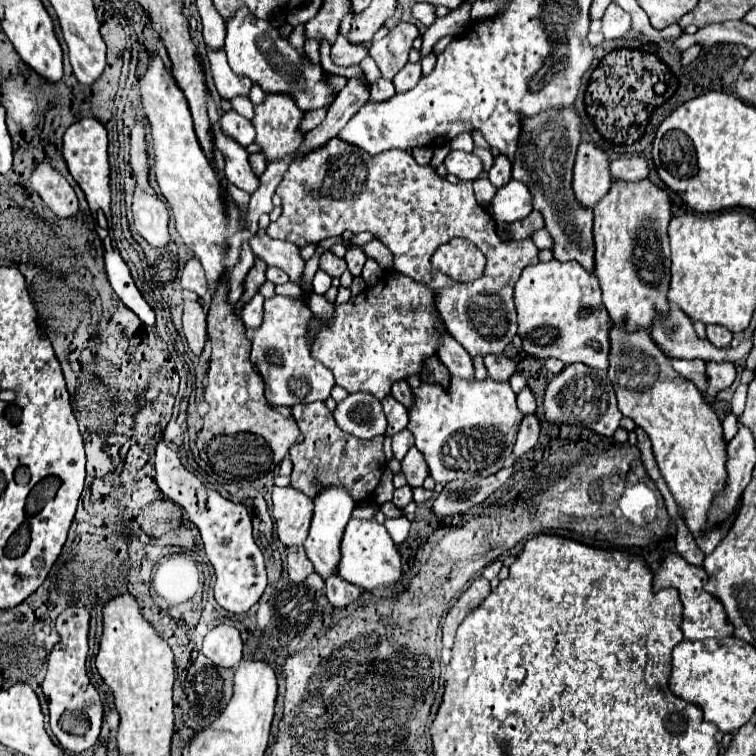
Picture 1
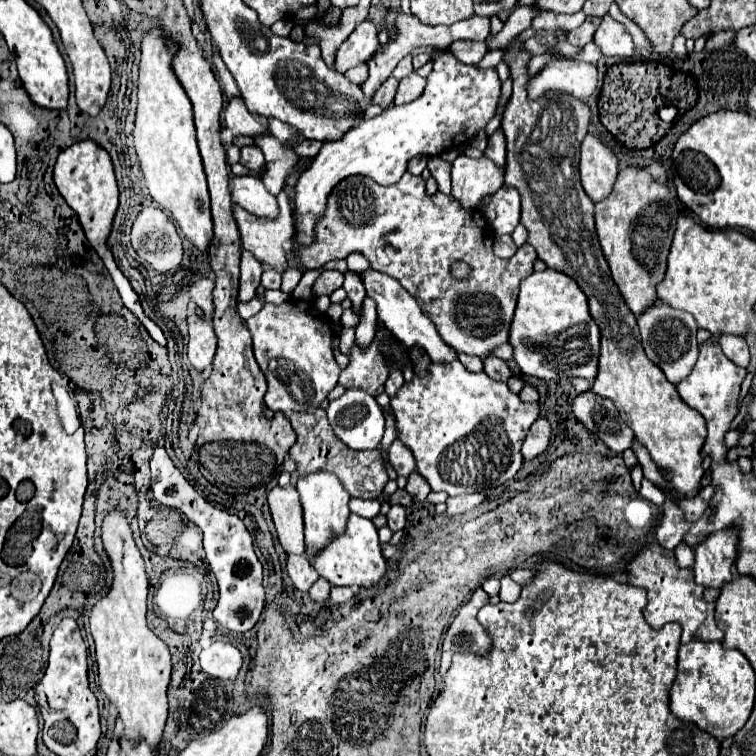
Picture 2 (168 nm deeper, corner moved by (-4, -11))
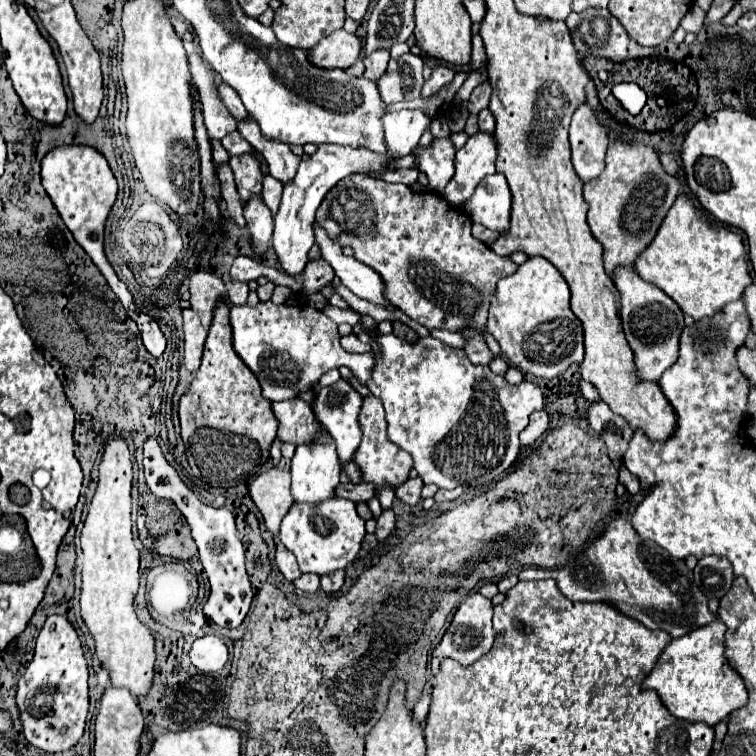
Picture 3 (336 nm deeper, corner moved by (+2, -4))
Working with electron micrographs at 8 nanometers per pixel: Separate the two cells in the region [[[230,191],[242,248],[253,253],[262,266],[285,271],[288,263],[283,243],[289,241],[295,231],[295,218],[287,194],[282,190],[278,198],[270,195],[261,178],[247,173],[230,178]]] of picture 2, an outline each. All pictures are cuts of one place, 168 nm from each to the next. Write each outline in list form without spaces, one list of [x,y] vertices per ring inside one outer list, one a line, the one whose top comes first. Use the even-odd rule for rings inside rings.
[[[245,174],[230,178],[230,191],[235,206],[241,206],[259,218],[274,220],[279,216],[278,198],[270,195],[258,176]]]
[[[284,190],[278,195],[278,206],[280,210],[279,216],[274,220],[259,218],[259,216],[252,215],[241,206],[234,207],[234,216],[240,233],[242,248],[253,253],[262,266],[271,267],[272,269],[283,272],[288,268],[287,255],[285,254],[285,249],[283,249],[283,243],[289,241],[295,231],[294,214]]]

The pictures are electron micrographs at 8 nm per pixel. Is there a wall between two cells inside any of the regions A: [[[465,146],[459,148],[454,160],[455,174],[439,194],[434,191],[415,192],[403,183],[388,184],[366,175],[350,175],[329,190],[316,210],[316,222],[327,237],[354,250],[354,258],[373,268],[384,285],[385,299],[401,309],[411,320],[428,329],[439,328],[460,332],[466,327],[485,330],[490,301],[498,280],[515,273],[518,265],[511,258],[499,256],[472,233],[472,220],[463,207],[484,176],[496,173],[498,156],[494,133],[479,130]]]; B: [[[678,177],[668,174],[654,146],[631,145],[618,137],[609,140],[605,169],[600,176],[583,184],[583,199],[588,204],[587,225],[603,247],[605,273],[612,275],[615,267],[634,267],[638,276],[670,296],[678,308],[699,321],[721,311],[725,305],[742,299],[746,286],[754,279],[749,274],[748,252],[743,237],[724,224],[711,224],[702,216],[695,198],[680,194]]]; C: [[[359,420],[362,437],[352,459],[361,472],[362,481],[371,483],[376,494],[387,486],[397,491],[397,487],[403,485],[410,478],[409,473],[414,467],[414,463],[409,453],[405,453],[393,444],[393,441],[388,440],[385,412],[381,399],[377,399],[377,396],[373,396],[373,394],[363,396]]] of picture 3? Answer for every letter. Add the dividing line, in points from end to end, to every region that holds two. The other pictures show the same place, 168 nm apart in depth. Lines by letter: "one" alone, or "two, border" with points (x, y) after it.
A: two, border (439, 193), (448, 203), (462, 208)
B: two, border (679, 193), (666, 211), (656, 230), (656, 234), (636, 258), (633, 263), (634, 266)
C: one

